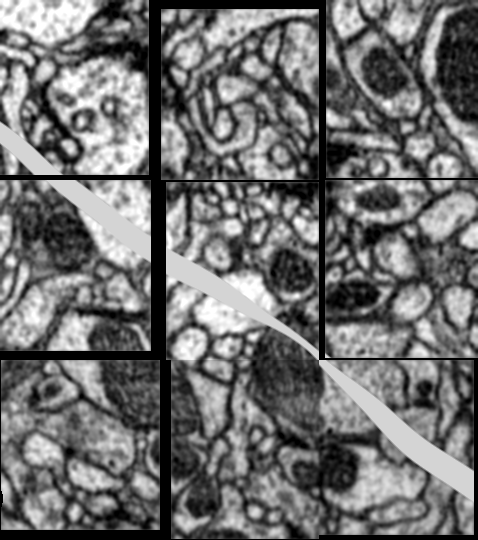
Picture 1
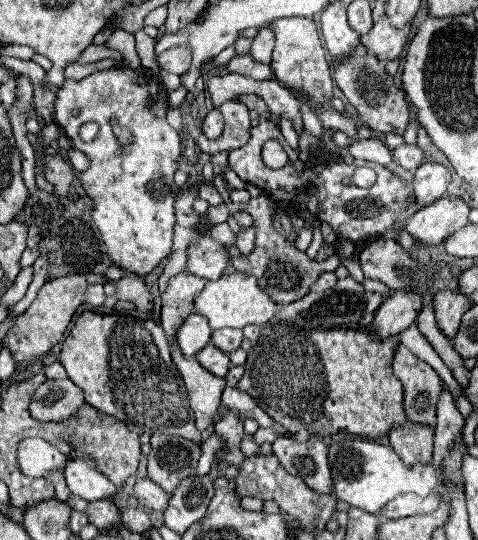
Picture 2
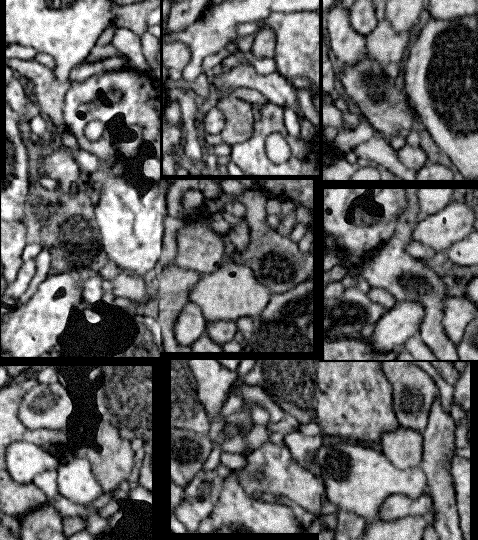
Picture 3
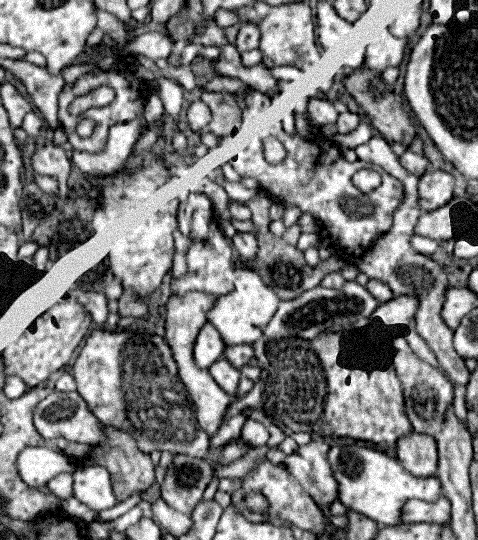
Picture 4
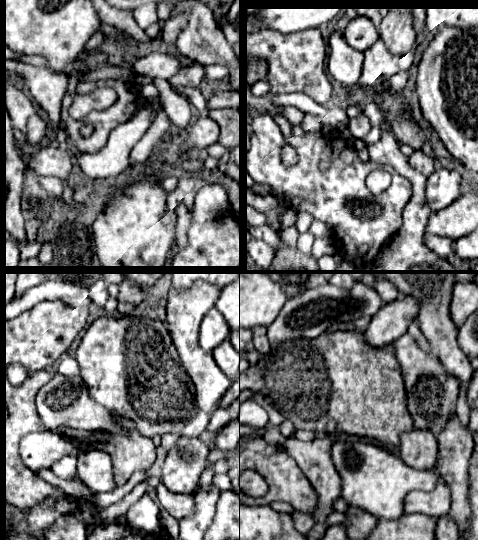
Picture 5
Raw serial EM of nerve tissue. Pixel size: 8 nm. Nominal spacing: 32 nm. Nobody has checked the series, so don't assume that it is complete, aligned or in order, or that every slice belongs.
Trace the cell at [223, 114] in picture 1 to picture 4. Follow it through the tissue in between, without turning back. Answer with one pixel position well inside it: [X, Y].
[198, 115]

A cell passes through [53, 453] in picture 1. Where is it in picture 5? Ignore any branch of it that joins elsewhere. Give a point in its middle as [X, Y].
[40, 450]

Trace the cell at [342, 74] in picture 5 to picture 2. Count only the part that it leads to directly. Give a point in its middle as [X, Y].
[342, 40]

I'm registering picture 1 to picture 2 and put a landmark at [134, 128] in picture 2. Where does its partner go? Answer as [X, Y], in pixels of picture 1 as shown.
[129, 113]

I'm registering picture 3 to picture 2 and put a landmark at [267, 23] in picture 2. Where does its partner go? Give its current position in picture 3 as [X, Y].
[271, 18]

